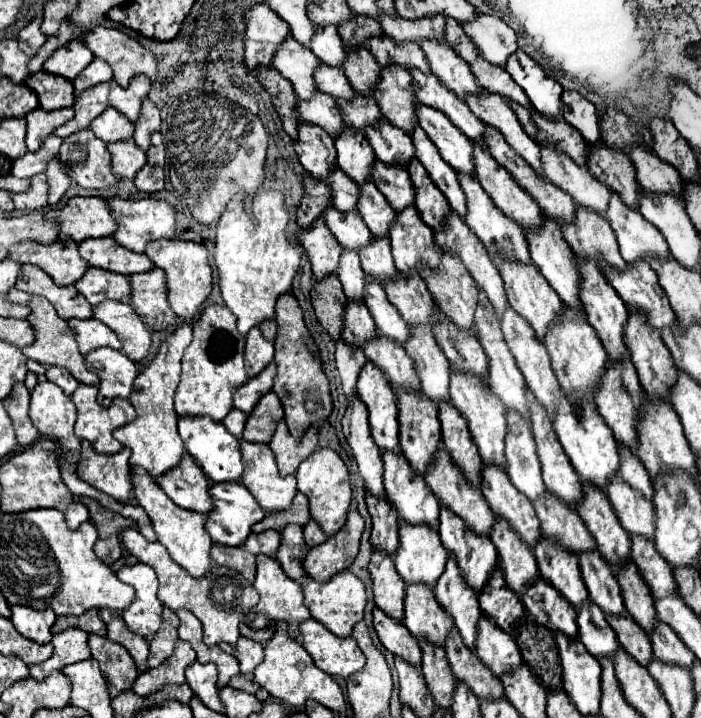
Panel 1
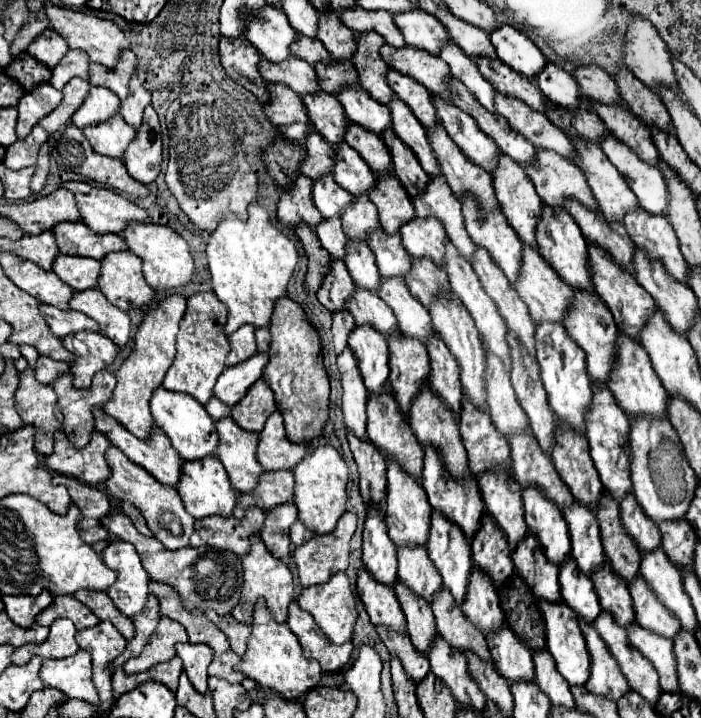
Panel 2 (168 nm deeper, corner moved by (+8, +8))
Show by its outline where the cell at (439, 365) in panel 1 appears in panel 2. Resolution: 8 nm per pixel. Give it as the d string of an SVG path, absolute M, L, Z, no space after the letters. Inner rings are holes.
M381 279L377 295L393 309L401 333L427 343L433 333L429 311L415 297L411 297L403 279Z

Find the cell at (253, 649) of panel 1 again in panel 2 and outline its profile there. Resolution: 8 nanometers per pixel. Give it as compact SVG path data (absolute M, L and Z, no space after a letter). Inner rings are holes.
M225 615L221 617L219 625L217 625L229 639L231 643L231 649L237 653L237 655L243 655L245 653L245 647L247 647L247 639L251 635L251 627L247 623L239 623L235 621L231 615Z

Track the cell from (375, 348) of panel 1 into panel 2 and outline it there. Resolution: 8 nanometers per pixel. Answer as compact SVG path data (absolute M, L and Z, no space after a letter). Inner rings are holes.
M357 287L353 299L349 299L347 309L353 313L357 325L369 323L385 335L399 329L393 311L389 311L389 305L379 295L373 295L373 291L365 291L363 287Z

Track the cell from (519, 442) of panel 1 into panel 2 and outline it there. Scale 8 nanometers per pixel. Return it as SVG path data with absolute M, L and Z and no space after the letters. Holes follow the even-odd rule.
M489 351L485 357L489 359L489 371L485 371L485 389L489 395L487 407L497 429L509 437L511 433L523 431L529 425L529 419L517 403L513 385L509 383L509 371L505 371L501 359L497 359L497 355L489 355Z

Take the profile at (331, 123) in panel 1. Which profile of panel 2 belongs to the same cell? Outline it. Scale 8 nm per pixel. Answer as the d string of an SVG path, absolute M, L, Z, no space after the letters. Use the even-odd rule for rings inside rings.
M289 55L285 63L269 63L267 59L261 59L261 77L269 83L285 83L297 95L319 91L313 67L293 55Z

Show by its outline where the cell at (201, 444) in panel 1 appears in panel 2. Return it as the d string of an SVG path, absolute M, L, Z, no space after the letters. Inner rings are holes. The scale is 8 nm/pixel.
M157 387L153 391L151 397L151 415L153 421L159 429L163 429L163 433L169 437L171 445L177 449L177 453L181 455L181 459L203 459L205 455L213 453L213 449L217 447L217 431L215 431L215 421L209 417L209 413L205 411L205 407L201 403L197 403L197 399L193 399L191 395L185 393L177 393L177 391L167 391L163 387Z

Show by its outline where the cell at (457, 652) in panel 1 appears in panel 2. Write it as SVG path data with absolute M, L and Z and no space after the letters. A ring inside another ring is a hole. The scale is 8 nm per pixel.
M445 587L437 591L437 599L433 599L431 609L435 613L437 631L445 637L449 645L453 645L459 651L471 649L481 659L489 659L489 647L485 635L481 635L481 631L477 631L477 627L473 627L473 623L465 619L461 607L453 603L453 595L449 595Z

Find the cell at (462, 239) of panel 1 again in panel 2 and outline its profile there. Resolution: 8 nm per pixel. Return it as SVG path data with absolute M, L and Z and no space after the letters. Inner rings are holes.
M441 175L431 177L425 191L421 195L413 197L411 201L415 207L415 215L437 217L443 223L451 243L461 251L461 255L467 261L471 261L475 243L471 241L471 237L465 231L461 203L459 203L459 199L453 199L453 191L449 191L449 185L445 183L445 179Z

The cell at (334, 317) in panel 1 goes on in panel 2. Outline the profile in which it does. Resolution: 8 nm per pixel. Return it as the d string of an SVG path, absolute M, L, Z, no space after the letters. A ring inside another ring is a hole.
M295 227L295 235L301 239L305 253L309 257L309 269L307 269L307 277L305 277L305 285L311 293L317 293L317 289L323 283L323 277L329 273L329 261L331 255L321 247L315 231L311 227Z

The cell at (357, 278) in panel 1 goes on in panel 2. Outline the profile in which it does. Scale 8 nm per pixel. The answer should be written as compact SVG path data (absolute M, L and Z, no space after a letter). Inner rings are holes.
M335 217L335 219L323 219L317 227L317 237L321 241L321 245L331 253L331 257L339 257L343 259L345 257L345 243L347 243L347 237L341 229L341 219Z

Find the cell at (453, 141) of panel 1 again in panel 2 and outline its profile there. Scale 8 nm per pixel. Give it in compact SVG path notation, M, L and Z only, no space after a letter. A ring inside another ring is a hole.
M389 69L387 73L387 83L393 93L411 107L423 127L433 127L435 121L439 121L437 111L431 103L431 95L429 91L425 91L425 87L421 87L421 83L413 83L409 75L399 75L399 71L393 69Z

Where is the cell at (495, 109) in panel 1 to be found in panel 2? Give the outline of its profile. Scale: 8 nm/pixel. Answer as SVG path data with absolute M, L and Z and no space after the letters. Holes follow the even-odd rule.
M449 39L449 43L445 45L445 51L441 51L439 55L451 69L451 75L455 79L459 79L475 97L477 101L495 113L493 107L493 85L479 73L477 65L473 59L469 59L467 55L461 55L461 51L457 51L457 45Z

